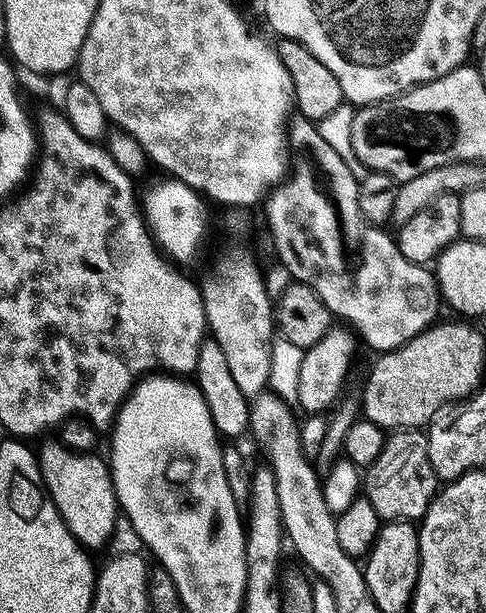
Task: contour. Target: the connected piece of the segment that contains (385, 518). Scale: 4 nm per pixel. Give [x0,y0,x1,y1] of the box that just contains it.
[364,430,440,523]

